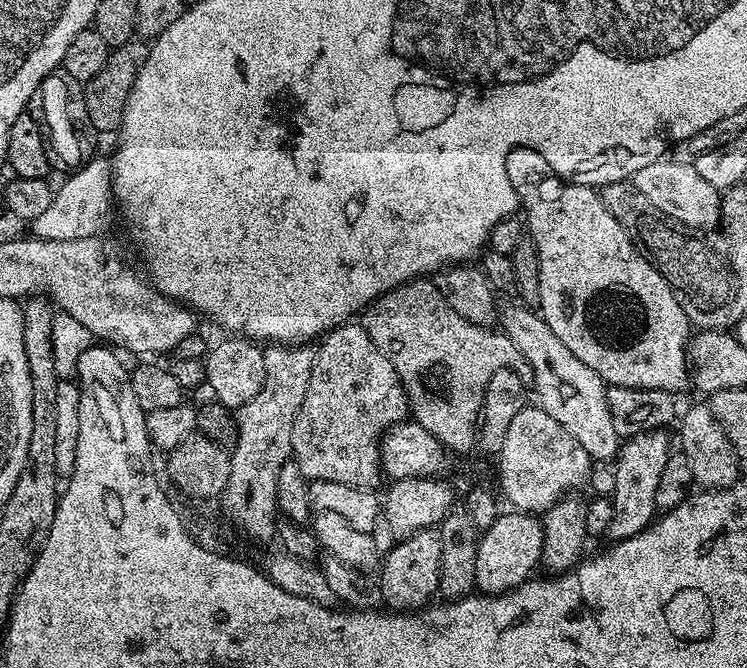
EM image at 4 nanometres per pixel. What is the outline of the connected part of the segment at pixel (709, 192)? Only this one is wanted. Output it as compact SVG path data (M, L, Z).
M661 158L650 162L650 166L642 166L642 170L632 176L630 183L640 195L650 198L650 202L654 202L654 206L658 206L664 216L685 224L691 230L712 230L721 223L721 189L710 186L710 182L703 180L695 164Z

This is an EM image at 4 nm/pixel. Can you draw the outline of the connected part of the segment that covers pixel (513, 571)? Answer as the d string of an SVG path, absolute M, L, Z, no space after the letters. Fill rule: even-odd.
M519 510L497 515L494 526L483 529L476 542L476 588L489 596L499 596L525 584L533 575L532 566L540 564L543 537L544 525L535 515Z

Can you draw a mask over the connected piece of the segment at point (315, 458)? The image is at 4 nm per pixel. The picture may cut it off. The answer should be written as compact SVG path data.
M345 322L332 329L319 341L314 366L310 370L310 386L302 398L298 418L294 422L291 459L309 482L342 482L355 488L375 489L382 480L380 437L410 416L408 396L392 364L392 357L382 354L370 338L363 323Z

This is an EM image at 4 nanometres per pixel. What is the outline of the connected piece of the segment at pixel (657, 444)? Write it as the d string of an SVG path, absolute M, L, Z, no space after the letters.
M667 431L643 432L638 436L627 437L616 453L612 472L612 492L610 499L614 518L610 518L607 539L619 542L626 538L634 538L634 534L649 527L657 519L656 495L658 481L662 478L662 470L666 470L666 462L674 448L674 440L668 437Z

